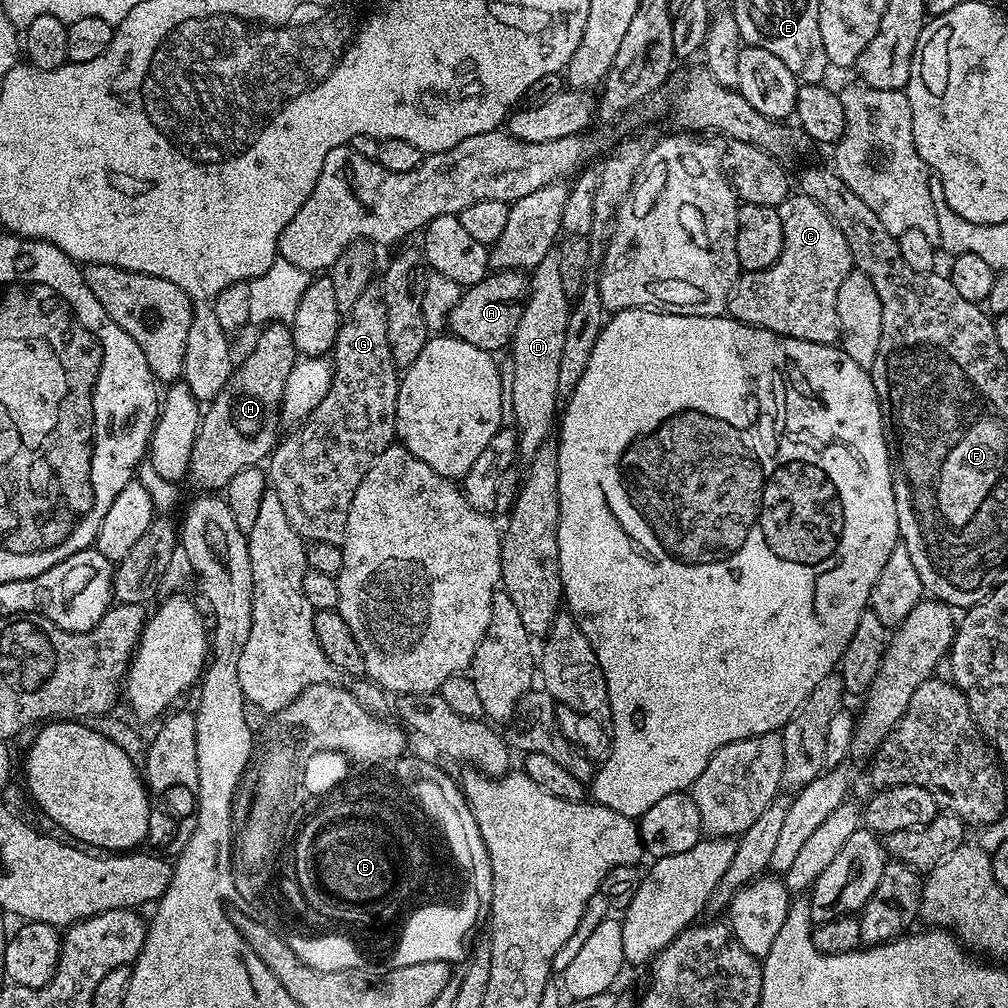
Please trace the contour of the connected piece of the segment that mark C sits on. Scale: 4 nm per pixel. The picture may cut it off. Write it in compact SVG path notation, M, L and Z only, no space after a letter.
M789 194L776 209L782 222L784 245L782 254L766 270L744 272L728 295L727 315L732 319L749 324L755 328L765 328L790 338L798 338L806 342L819 344L836 344L840 339L840 323L838 322L838 286L842 286L842 278L853 271L850 246L846 246L846 238L838 226L810 198L803 194Z

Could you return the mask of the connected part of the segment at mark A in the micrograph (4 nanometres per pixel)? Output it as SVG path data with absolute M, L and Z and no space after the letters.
M493 271L482 282L467 285L461 291L458 306L450 310L447 331L462 342L470 342L470 346L478 346L478 350L496 354L499 348L507 349L528 300L528 282L523 271Z

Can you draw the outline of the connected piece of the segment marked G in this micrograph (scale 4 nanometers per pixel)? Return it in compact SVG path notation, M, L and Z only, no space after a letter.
M369 286L341 319L336 347L330 359L332 385L326 398L318 402L307 420L295 430L289 431L292 433L288 437L285 435L277 443L267 461L266 469L268 468L268 476L272 479L271 491L278 494L290 526L294 526L294 530L305 542L343 545L350 502L354 502L354 494L362 478L366 478L366 470L370 470L374 458L378 458L378 454L382 454L382 450L389 448L397 439L396 403L400 376L390 354L386 302L379 287Z

